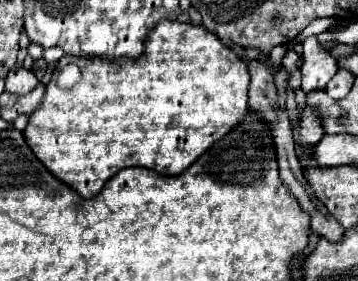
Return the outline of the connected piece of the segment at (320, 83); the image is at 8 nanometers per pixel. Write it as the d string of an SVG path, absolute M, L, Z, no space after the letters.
M311 35L303 41L303 67L301 67L303 83L301 83L301 89L305 93L309 93L313 89L325 89L325 85L337 73L337 69L339 69L337 59L331 55L331 51L327 47L323 47L317 41L317 35Z

